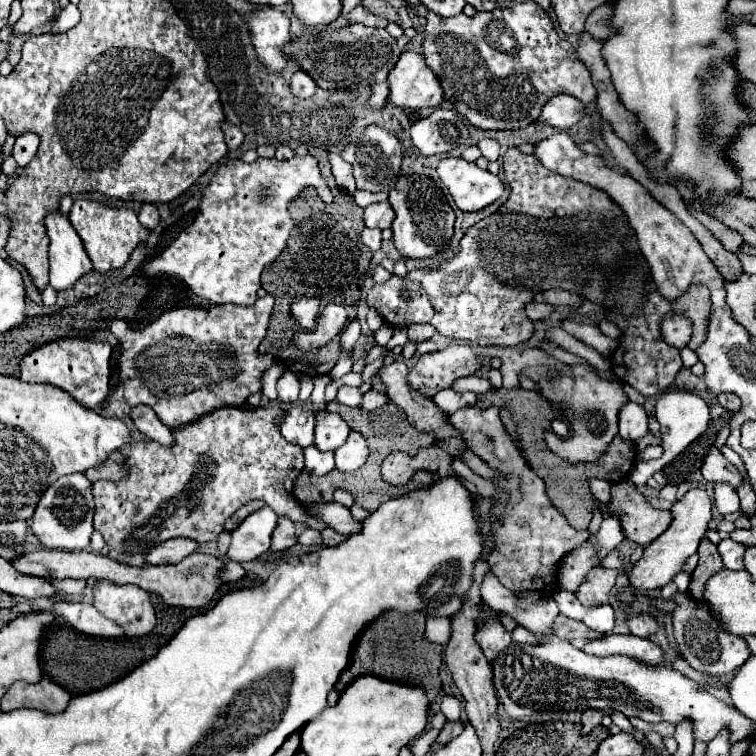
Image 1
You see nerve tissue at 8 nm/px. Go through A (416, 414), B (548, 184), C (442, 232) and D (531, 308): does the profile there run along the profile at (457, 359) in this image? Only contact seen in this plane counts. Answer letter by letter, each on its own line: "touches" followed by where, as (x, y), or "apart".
A: touches (413, 388)
B: touches (464, 342)
C: apart
D: apart

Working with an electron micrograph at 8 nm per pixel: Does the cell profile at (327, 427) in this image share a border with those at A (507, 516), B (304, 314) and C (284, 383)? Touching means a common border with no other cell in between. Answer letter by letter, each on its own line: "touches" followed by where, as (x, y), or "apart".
A: apart
B: apart
C: apart

